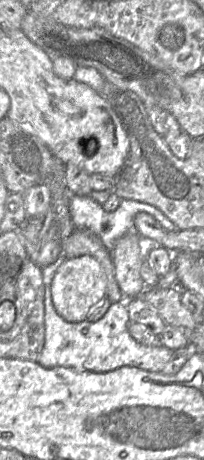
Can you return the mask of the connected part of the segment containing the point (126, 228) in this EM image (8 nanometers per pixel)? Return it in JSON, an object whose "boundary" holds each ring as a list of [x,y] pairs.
{"boundary":[[[71,195],[69,209],[75,229],[89,231],[100,238],[108,251],[112,251],[116,242],[126,234],[137,234],[134,225],[134,217],[137,213],[145,212],[150,214],[162,226],[163,229],[171,232],[176,231],[176,225],[168,219],[158,208],[139,201],[122,199],[118,208],[113,212],[106,212],[102,206],[96,203],[91,196]]]}

